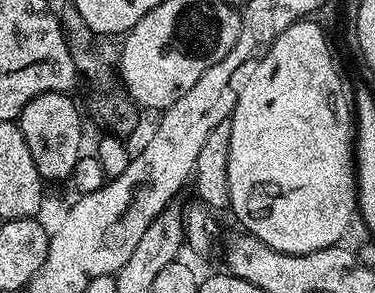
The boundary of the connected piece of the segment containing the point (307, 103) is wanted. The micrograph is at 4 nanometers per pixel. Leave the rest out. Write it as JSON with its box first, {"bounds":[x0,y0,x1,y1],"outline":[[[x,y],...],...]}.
{"bounds":[228,20,356,254],"outline":[[[314,20],[294,22],[274,41],[270,51],[260,59],[256,72],[244,84],[240,96],[234,105],[234,112],[228,121],[232,128],[232,144],[228,152],[228,188],[230,189],[229,209],[234,210],[238,222],[245,233],[259,238],[273,250],[289,254],[307,254],[320,248],[337,246],[346,237],[349,221],[356,212],[356,169],[355,169],[355,111],[352,109],[348,90],[342,87],[342,78],[338,75],[338,66],[334,63],[334,54],[330,51],[327,31]]]}

